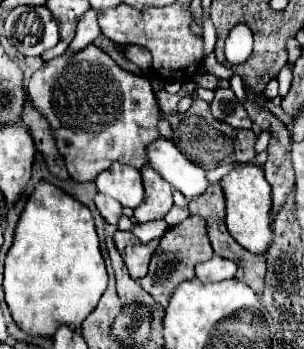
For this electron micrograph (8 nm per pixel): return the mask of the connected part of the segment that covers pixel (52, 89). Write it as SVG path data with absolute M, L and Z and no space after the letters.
M92 45L78 53L64 53L56 59L50 59L44 63L42 69L38 69L30 81L28 81L28 95L32 97L32 103L36 109L40 109L58 141L58 149L66 161L68 173L74 181L94 181L96 175L112 167L114 163L130 165L140 169L148 163L148 143L154 143L158 133L158 123L162 119L152 85L146 77L134 75L130 71L120 69L98 45Z

